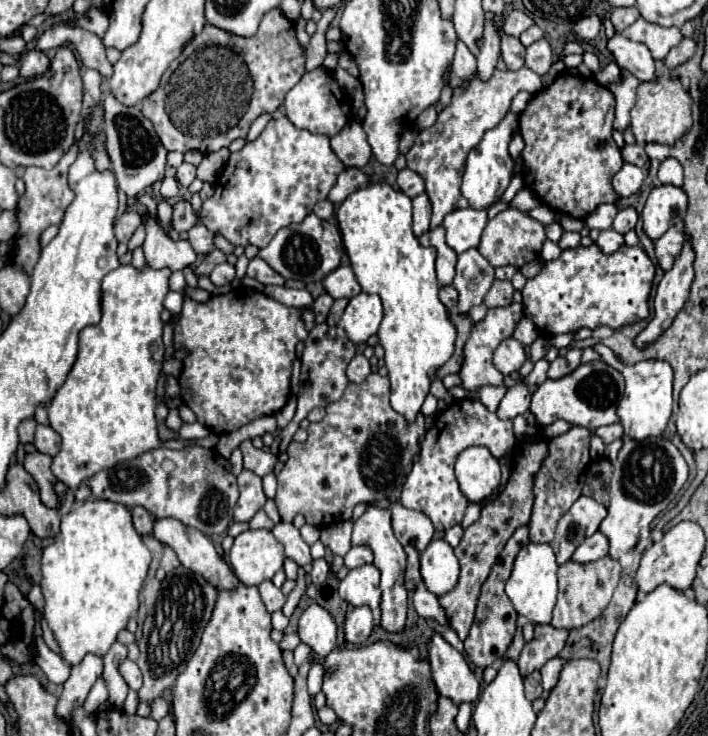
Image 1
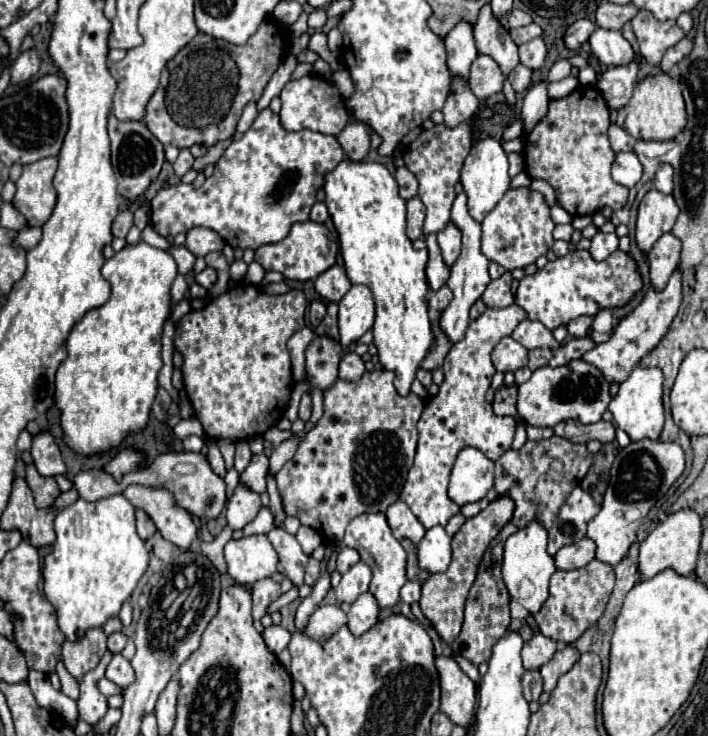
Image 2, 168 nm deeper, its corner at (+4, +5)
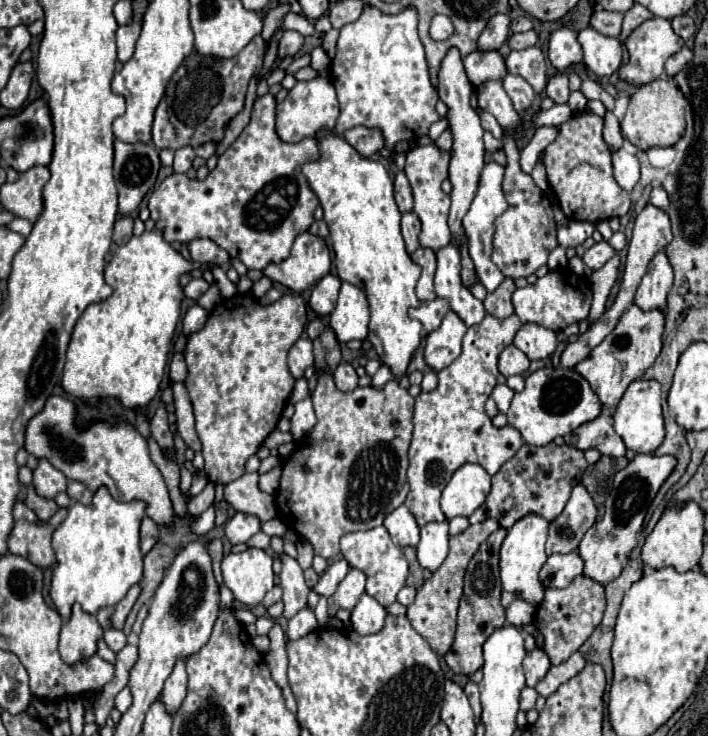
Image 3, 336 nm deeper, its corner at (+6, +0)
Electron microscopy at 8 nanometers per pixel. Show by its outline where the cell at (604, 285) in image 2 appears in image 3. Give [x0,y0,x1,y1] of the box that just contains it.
[512,270,592,332]

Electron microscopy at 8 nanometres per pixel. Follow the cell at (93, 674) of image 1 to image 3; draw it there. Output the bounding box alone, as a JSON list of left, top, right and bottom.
[60,604,104,664]

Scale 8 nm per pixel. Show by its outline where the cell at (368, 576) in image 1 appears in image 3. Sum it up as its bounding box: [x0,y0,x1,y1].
[334,568,366,610]

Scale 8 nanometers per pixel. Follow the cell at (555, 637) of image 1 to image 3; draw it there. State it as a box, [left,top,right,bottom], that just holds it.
[524,648,550,686]

